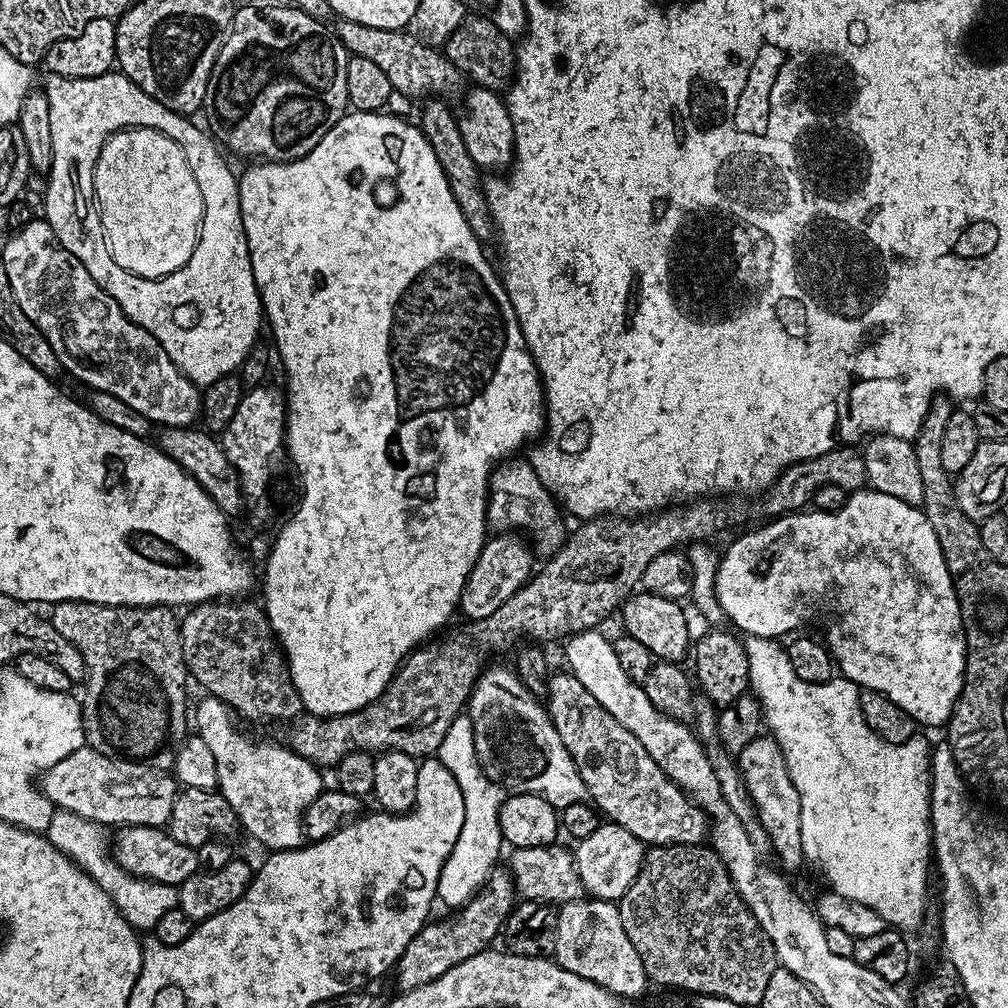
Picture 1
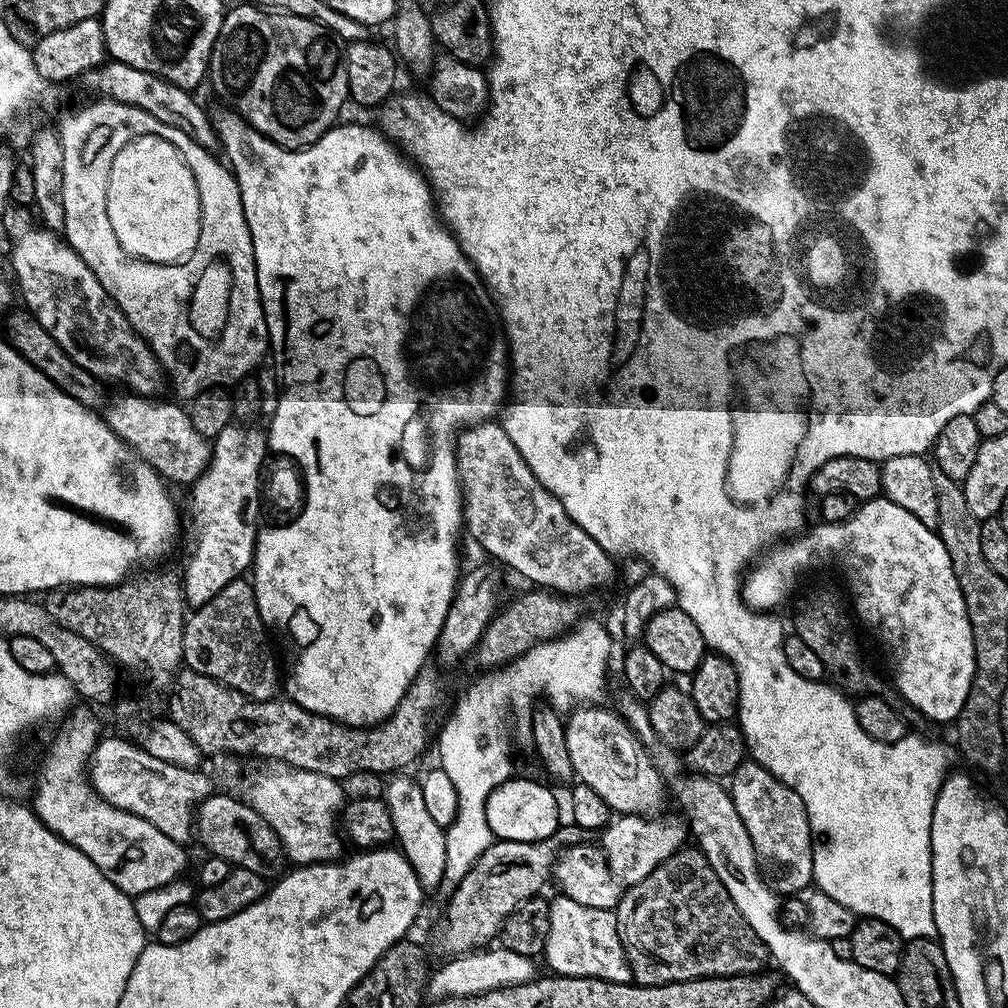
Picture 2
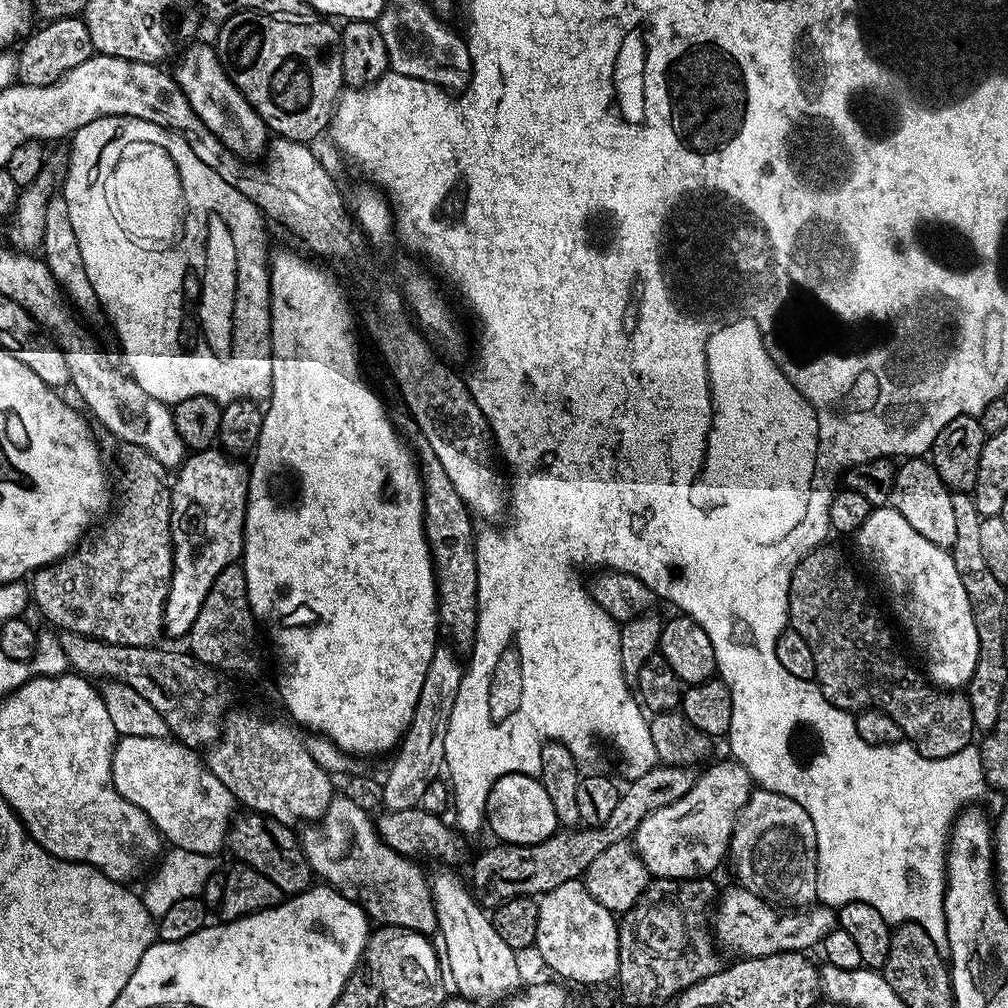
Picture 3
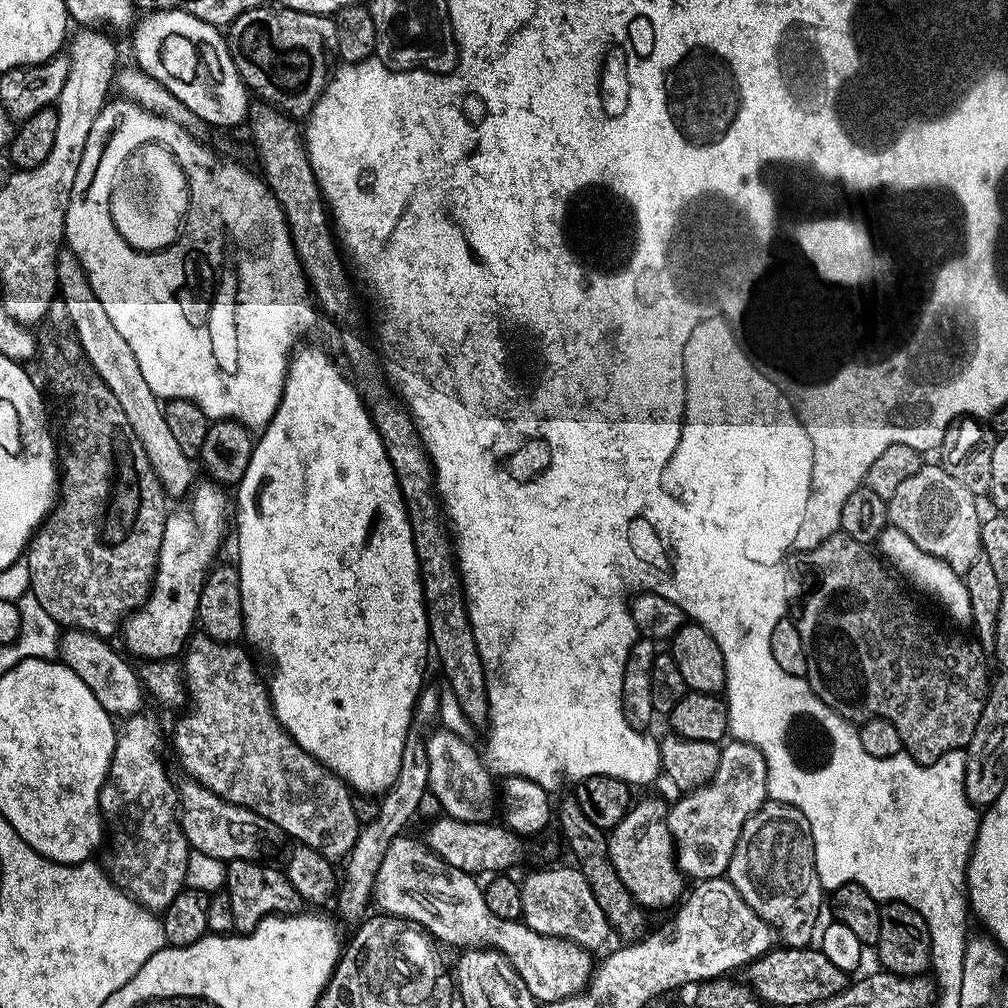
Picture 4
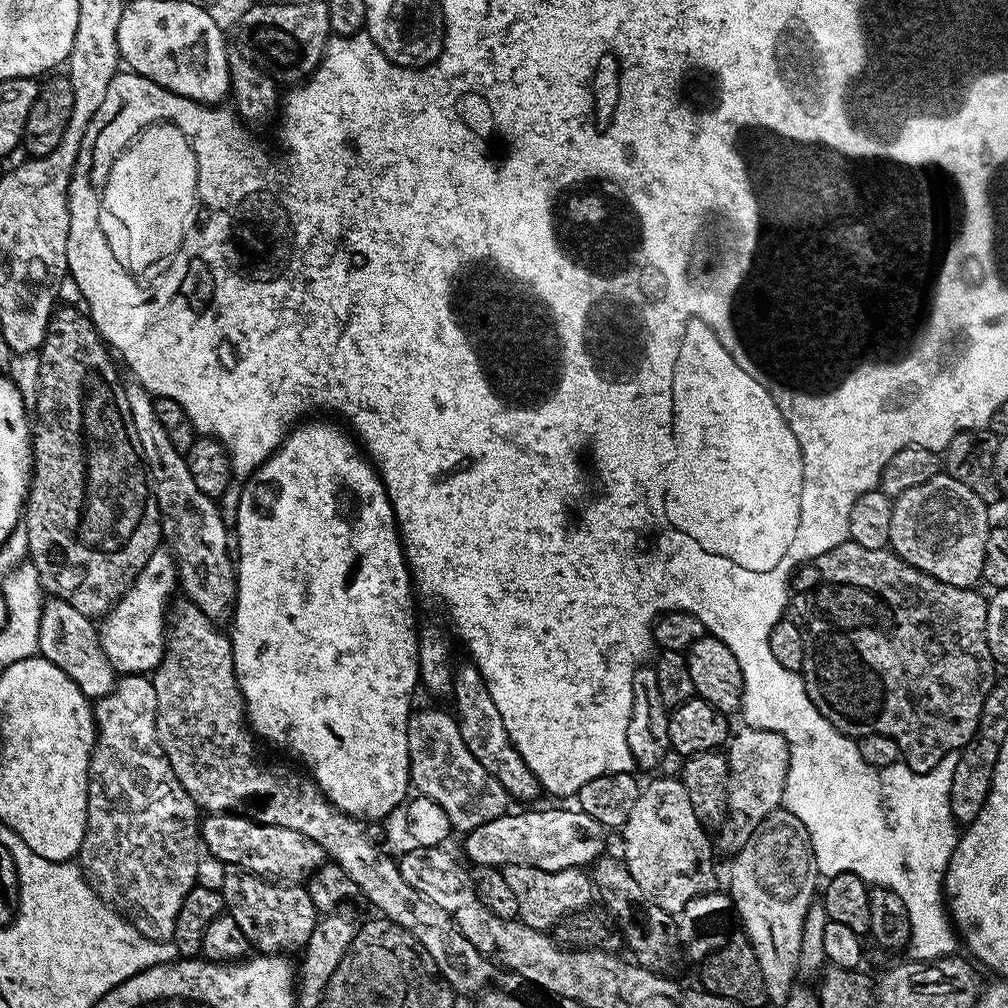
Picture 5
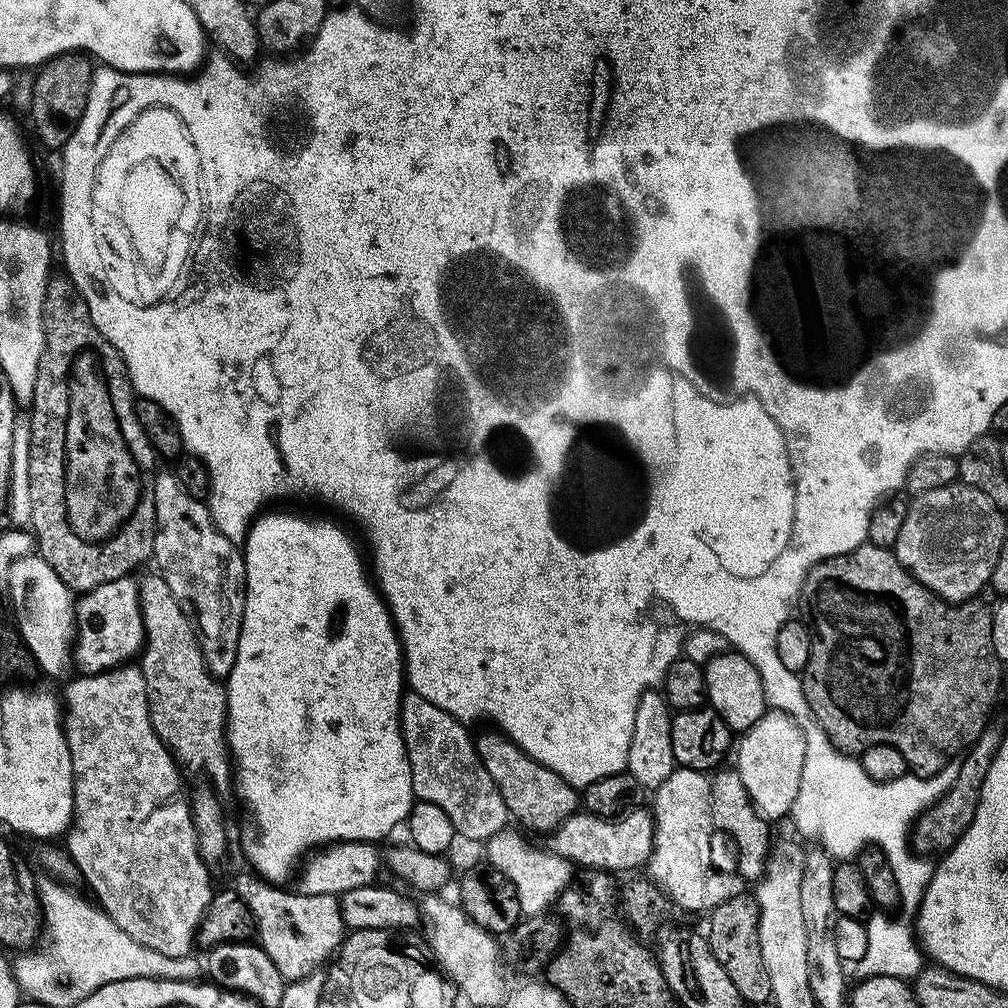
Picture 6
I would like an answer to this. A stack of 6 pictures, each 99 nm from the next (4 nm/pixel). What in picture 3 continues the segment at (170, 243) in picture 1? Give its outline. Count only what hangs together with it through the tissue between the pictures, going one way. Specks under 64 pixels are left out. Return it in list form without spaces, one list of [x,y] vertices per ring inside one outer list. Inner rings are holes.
[[[148,146],[125,154],[112,175],[110,205],[129,236],[141,242],[171,241],[181,231],[182,217],[186,211],[184,184],[180,181],[180,171],[172,161],[172,153]]]

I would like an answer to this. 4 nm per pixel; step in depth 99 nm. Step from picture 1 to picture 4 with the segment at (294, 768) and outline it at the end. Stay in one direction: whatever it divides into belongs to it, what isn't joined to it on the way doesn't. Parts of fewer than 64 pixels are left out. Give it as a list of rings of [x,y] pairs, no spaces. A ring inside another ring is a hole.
[[[408,834],[396,836],[394,840],[390,842],[385,857],[382,858],[382,864],[378,867],[374,891],[374,904],[375,907],[380,907],[377,909],[379,909],[381,913],[390,916],[399,916],[400,919],[419,926],[429,937],[435,938],[437,941],[440,939],[444,944],[457,944],[459,947],[458,949],[460,950],[467,948],[492,948],[494,951],[502,952],[505,958],[513,964],[514,970],[522,976],[523,982],[529,987],[530,994],[532,994],[533,998],[541,1005],[546,1006],[550,1002],[558,1002],[562,998],[570,998],[571,996],[576,995],[577,992],[583,992],[584,989],[587,988],[588,981],[592,979],[594,973],[594,960],[592,964],[593,953],[589,951],[589,949],[582,948],[579,944],[571,944],[568,940],[560,940],[557,936],[543,936],[542,934],[538,934],[534,930],[530,930],[530,926],[525,924],[523,919],[507,920],[506,918],[498,918],[498,914],[494,914],[494,910],[490,910],[490,906],[486,906],[486,898],[484,897],[484,889],[481,881],[476,881],[479,879],[477,879],[473,873],[463,872],[454,866],[450,866],[440,856],[435,856],[435,854],[428,849],[427,844],[421,842],[419,839],[416,840],[411,840],[411,838],[408,837]]]

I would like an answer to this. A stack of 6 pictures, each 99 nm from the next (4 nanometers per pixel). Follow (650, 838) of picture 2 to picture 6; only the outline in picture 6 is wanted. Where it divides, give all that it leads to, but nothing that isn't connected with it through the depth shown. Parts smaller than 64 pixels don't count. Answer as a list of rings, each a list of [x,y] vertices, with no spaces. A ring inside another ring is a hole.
[[[769,710],[752,729],[739,737],[734,748],[734,756],[735,752],[734,767],[742,778],[742,786],[751,798],[754,810],[769,822],[780,820],[783,816],[785,819],[792,811],[794,798],[798,798],[798,786],[802,782],[802,762],[806,758],[806,738],[800,725],[785,712]]]

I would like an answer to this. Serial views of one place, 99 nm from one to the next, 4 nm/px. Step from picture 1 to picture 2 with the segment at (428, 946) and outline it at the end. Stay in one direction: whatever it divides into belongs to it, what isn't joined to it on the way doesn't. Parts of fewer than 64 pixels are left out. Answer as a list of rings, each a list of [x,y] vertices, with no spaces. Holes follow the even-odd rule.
[[[571,822],[560,826],[544,841],[520,842],[497,839],[470,866],[466,878],[455,881],[448,909],[444,912],[444,925],[436,936],[436,944],[444,954],[463,954],[483,949],[499,937],[500,927],[522,902],[541,895],[544,883],[549,883],[552,869],[566,848],[583,844],[586,833]]]

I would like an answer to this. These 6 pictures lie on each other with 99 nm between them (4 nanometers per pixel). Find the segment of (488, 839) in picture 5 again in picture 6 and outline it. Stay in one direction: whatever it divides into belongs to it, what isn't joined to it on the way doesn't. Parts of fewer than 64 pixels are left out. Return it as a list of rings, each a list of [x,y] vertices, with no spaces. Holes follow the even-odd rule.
[[[643,807],[634,808],[619,818],[594,816],[587,810],[577,810],[551,833],[550,848],[563,860],[570,860],[579,867],[581,864],[584,870],[603,870],[617,874],[628,872],[631,868],[643,869],[647,865],[652,856],[655,829],[656,823],[652,820],[651,811]]]

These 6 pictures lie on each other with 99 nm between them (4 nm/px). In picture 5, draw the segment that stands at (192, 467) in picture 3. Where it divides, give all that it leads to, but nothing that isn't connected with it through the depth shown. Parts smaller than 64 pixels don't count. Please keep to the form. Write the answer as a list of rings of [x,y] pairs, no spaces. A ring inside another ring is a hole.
[[[161,546],[132,577],[122,599],[99,621],[100,645],[117,674],[143,676],[156,671],[164,657],[170,615],[168,596],[175,597],[177,592],[177,560],[167,547]]]

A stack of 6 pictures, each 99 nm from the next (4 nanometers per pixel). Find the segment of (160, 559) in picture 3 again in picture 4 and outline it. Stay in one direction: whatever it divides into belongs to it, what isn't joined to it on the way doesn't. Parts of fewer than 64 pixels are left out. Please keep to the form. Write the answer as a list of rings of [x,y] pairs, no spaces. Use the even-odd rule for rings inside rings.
[[[90,378],[90,394],[82,396],[78,402],[80,408],[74,412],[74,428],[72,440],[62,438],[62,447],[58,452],[58,499],[55,508],[48,513],[48,519],[36,530],[36,535],[28,542],[26,555],[30,566],[30,593],[38,599],[47,614],[68,630],[92,632],[95,636],[112,638],[121,631],[126,617],[133,610],[140,607],[148,598],[152,590],[156,574],[156,560],[160,556],[162,546],[162,530],[166,530],[166,518],[170,511],[169,497],[164,491],[150,462],[145,458],[139,445],[133,445],[132,452],[137,457],[136,472],[130,465],[124,464],[120,468],[120,489],[112,496],[112,505],[108,508],[108,517],[104,520],[104,532],[112,540],[120,540],[132,528],[136,515],[140,512],[140,488],[148,488],[148,513],[144,520],[136,524],[140,533],[133,544],[116,544],[111,548],[100,541],[100,519],[104,516],[104,507],[108,504],[108,491],[112,488],[112,435],[116,428],[112,425],[113,414],[119,413],[120,404],[110,394],[110,390],[99,379]]]

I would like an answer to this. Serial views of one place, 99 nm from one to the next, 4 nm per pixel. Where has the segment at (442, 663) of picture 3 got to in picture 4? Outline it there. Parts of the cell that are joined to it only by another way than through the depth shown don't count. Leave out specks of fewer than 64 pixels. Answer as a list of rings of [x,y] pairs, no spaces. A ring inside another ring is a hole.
[[[431,684],[420,689],[413,712],[414,722],[412,730],[408,732],[406,746],[403,748],[402,763],[395,782],[383,793],[380,800],[378,816],[361,827],[354,846],[347,853],[346,868],[342,870],[342,883],[337,891],[334,905],[340,914],[339,919],[359,923],[365,919],[374,896],[378,867],[382,864],[389,844],[396,836],[403,833],[403,828],[419,813],[422,795],[428,791],[429,759],[426,758],[426,726],[430,725],[440,712],[440,694]]]

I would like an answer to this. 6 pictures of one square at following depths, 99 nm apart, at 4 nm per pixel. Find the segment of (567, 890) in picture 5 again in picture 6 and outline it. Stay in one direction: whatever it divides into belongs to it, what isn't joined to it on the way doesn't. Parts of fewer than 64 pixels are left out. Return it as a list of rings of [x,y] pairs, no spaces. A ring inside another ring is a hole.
[[[505,830],[494,834],[486,842],[488,848],[487,863],[502,870],[510,882],[514,882],[514,890],[518,890],[520,911],[525,917],[547,913],[548,908],[557,903],[565,888],[573,883],[572,871],[574,865],[570,860],[563,860],[547,847],[539,848],[527,840],[525,833],[520,830]]]

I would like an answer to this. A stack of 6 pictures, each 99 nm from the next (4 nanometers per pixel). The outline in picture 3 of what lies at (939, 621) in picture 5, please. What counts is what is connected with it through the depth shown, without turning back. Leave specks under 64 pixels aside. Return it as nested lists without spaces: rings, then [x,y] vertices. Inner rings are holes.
[[[818,547],[800,559],[792,572],[788,591],[790,626],[798,630],[802,638],[806,638],[806,646],[810,646],[810,654],[814,654],[814,682],[824,697],[845,712],[855,714],[865,708],[877,708],[890,714],[890,718],[898,722],[904,740],[913,744],[918,754],[931,760],[953,756],[969,747],[973,743],[974,725],[967,695],[960,690],[937,690],[919,671],[916,673],[908,665],[906,657],[899,656],[892,649],[892,636],[887,626],[880,621],[879,614],[872,609],[871,602],[864,597],[864,588],[855,570],[838,549],[828,547]]]

